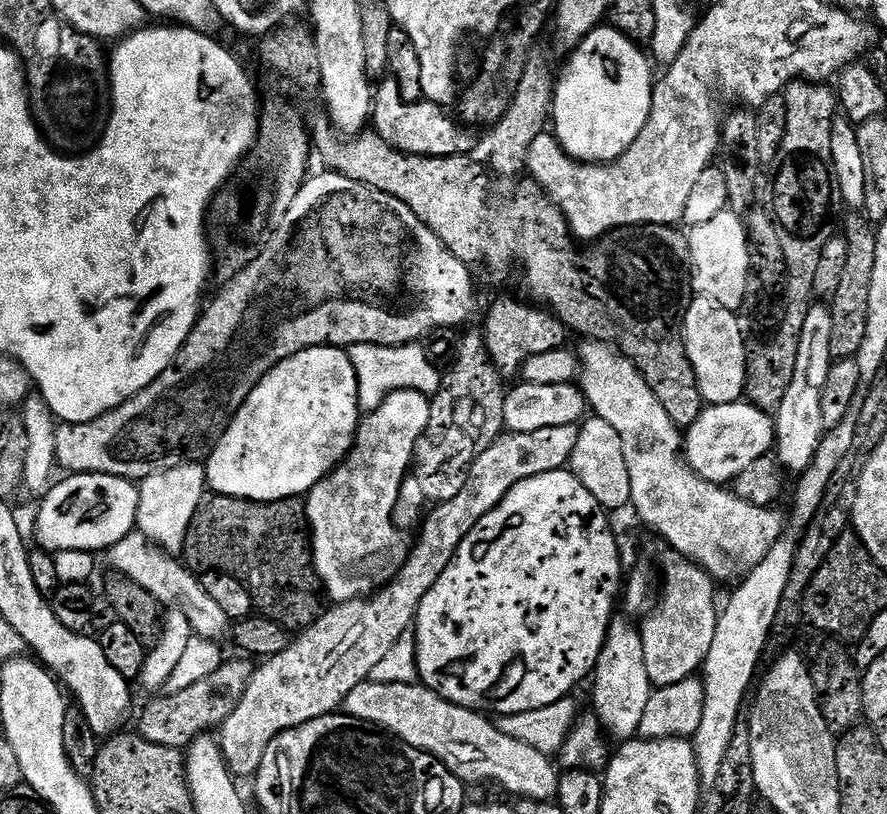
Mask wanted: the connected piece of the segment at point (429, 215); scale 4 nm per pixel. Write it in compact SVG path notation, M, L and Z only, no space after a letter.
M327 126L328 128L315 129L314 144L324 155L324 160L329 169L334 172L340 172L346 178L357 180L367 186L378 190L382 194L390 194L390 198L398 198L398 202L406 202L406 206L410 206L410 210L414 210L414 214L418 214L418 218L430 230L434 230L436 237L447 246L450 254L454 254L454 258L458 258L464 264L475 266L475 264L485 264L490 271L496 276L504 276L512 268L512 263L517 260L520 263L520 268L524 271L524 284L528 287L528 292L533 301L537 305L547 306L552 315L557 316L564 323L565 328L569 333L580 335L580 338L591 338L593 340L602 340L611 342L615 347L620 349L623 356L627 356L629 360L633 360L636 364L636 369L646 378L646 382L650 386L650 390L654 390L654 394L658 398L658 402L667 405L670 398L664 393L664 388L672 388L672 400L676 404L688 403L685 406L684 412L688 416L675 417L676 426L681 430L688 429L692 425L693 420L700 417L706 405L702 397L700 397L693 388L696 378L694 374L694 366L688 363L688 351L684 345L684 330L682 321L688 306L692 303L694 295L692 285L690 283L690 261L688 259L688 236L685 233L680 233L679 227L671 224L636 224L633 228L615 228L613 232L607 236L601 236L599 240L589 243L588 248L584 253L580 253L578 249L572 248L574 245L574 237L572 230L568 226L568 219L562 214L562 210L552 199L547 192L541 188L540 184L531 178L512 178L505 182L503 179L494 178L493 173L487 167L484 168L478 161L472 160L471 155L467 156L411 156L405 152L399 152L390 146L383 138L374 130L365 130L359 134L353 135L351 138L345 138L335 127Z

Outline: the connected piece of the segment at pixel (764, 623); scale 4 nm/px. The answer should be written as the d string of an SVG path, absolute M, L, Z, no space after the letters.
M782 538L754 566L748 575L735 585L728 605L716 617L714 642L710 645L710 654L706 654L702 679L704 681L704 709L702 722L694 737L696 765L701 781L712 786L718 780L726 750L734 738L735 728L741 723L740 711L744 708L744 695L748 687L757 679L756 667L764 656L764 647L772 636L772 627L777 627L779 602L785 593L790 579L791 566L794 564L797 545Z

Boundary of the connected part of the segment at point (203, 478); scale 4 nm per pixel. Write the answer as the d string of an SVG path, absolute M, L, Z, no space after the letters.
M185 462L173 468L164 468L139 481L140 497L136 528L150 537L168 555L181 555L188 540L188 531L208 488L208 473L200 462Z

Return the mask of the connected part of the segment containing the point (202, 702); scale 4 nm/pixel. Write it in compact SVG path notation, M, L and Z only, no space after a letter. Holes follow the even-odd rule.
M227 659L220 664L218 670L200 682L196 682L189 689L162 694L154 699L142 712L137 731L144 740L156 745L171 748L187 749L198 736L219 727L228 719L239 706L242 694L252 681L254 664L251 659ZM252 663L252 664L251 664Z

